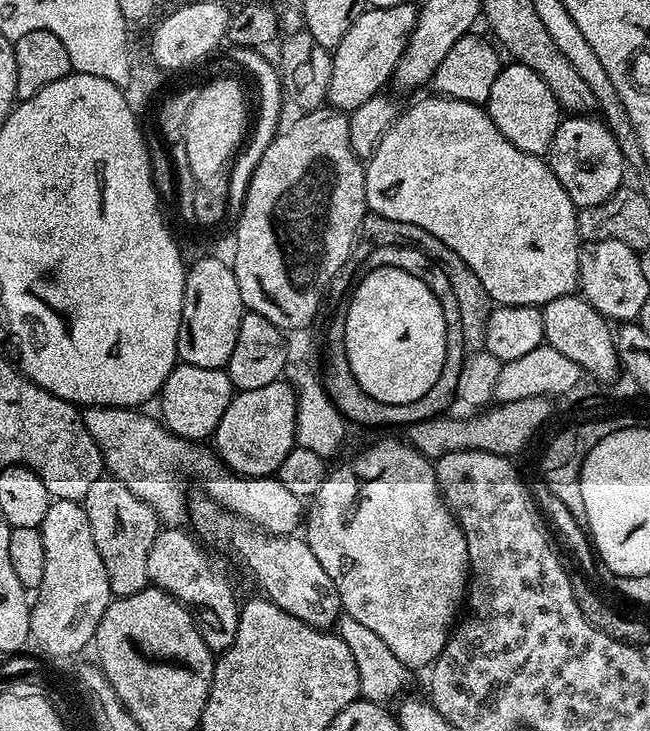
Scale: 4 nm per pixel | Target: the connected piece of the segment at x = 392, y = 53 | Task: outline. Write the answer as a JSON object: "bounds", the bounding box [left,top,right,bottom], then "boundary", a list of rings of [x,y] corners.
{"bounds":[326,2,417,114],"boundary":[[[408,2],[389,8],[368,8],[354,22],[354,26],[346,30],[342,42],[338,42],[331,53],[332,73],[326,99],[331,107],[350,114],[362,106],[362,102],[370,102],[370,98],[381,95],[383,88],[380,87],[391,81],[398,58],[402,58],[406,50],[408,39],[416,25],[417,11],[417,5]]]}

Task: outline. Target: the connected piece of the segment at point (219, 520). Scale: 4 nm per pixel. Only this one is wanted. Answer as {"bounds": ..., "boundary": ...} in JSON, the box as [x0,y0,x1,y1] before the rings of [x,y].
{"bounds":[186,499,342,630],"boundary":[[[189,499],[186,504],[186,512],[190,520],[192,516],[191,527],[197,537],[205,536],[210,543],[229,548],[252,571],[257,586],[264,591],[261,593],[282,610],[294,614],[294,618],[325,630],[335,625],[342,612],[340,595],[330,574],[322,570],[322,562],[314,558],[314,550],[310,550],[307,539],[300,537],[299,540],[296,534],[272,536],[221,508],[215,500],[203,499]]]}

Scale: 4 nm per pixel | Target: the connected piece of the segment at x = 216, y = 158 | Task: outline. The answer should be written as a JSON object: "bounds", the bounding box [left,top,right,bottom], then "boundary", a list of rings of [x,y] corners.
{"bounds":[184,80,250,181],"boundary":[[[212,80],[204,89],[199,89],[196,92],[194,106],[190,106],[190,114],[186,114],[186,126],[184,127],[186,158],[190,158],[190,170],[194,174],[196,181],[211,181],[229,167],[230,161],[237,155],[238,149],[245,139],[244,123],[247,122],[248,124],[249,120],[250,112],[248,116],[248,104],[244,101],[244,88],[238,81]]]}

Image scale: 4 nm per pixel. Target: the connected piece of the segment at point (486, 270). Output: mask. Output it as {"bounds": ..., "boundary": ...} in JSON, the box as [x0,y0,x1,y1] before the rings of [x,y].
{"bounds":[364,95,582,306],"boundary":[[[431,95],[425,100],[418,101],[417,104],[410,105],[405,112],[403,109],[397,115],[395,124],[390,126],[390,130],[386,130],[382,142],[378,142],[378,150],[374,150],[372,157],[367,160],[364,177],[368,210],[382,214],[382,218],[394,218],[394,222],[414,222],[414,226],[422,226],[422,230],[430,230],[430,234],[434,234],[438,242],[446,242],[446,246],[450,246],[450,250],[454,250],[454,254],[458,254],[458,258],[462,258],[462,262],[466,262],[466,266],[470,266],[470,270],[478,274],[482,286],[486,286],[486,294],[490,294],[490,298],[497,305],[543,306],[554,302],[554,298],[573,295],[580,282],[582,241],[576,225],[578,209],[566,194],[562,182],[558,182],[551,167],[541,157],[531,156],[518,150],[518,146],[514,146],[514,142],[510,142],[502,134],[502,130],[498,130],[498,126],[494,126],[494,122],[481,105],[462,102],[449,96]]]}

